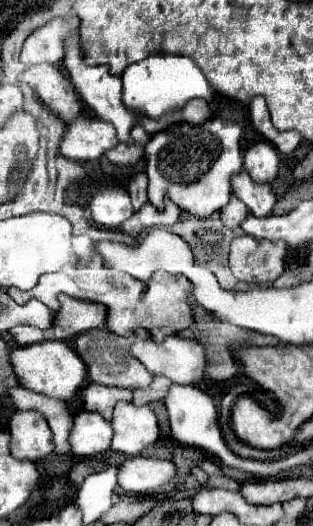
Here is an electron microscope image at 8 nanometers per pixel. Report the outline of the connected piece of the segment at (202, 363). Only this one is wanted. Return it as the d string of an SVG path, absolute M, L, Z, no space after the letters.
M178 336L166 338L162 344L152 340L138 340L132 346L132 354L154 376L166 376L172 384L190 386L202 380L206 370L206 350L196 340Z

